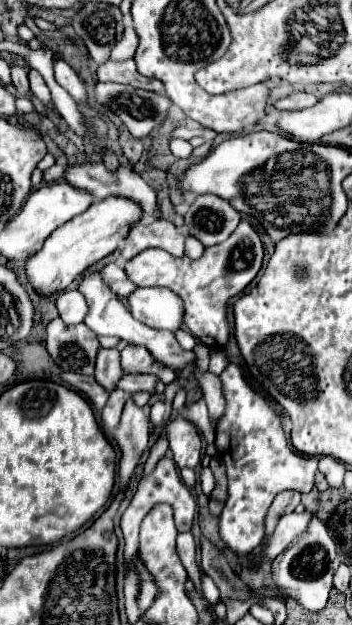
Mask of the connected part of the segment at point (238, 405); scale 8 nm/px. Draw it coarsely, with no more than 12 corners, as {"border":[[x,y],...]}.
{"border":[[241,368],[220,374],[214,443],[228,475],[220,537],[264,539],[274,497],[310,493],[318,459],[294,451]]}

